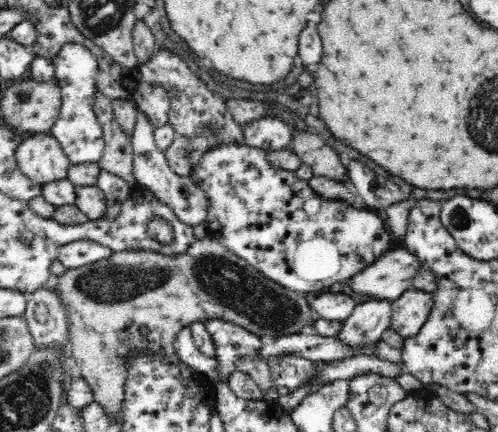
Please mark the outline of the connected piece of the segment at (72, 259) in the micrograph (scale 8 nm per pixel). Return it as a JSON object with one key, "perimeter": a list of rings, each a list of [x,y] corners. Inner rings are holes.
{"perimeter":[[[76,240],[59,248],[57,260],[63,264],[64,268],[70,270],[108,258],[112,253],[112,249],[92,240]]]}

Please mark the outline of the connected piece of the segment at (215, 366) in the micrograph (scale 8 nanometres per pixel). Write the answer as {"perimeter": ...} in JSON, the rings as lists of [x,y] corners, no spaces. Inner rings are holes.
{"perimeter":[[[184,327],[174,341],[176,354],[181,362],[190,366],[194,371],[207,375],[210,381],[217,382],[219,377],[219,361],[204,356],[193,341],[190,329]]]}

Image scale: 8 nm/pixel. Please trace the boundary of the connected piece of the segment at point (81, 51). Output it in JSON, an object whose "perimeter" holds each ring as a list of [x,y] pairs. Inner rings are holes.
{"perimeter":[[[75,43],[64,44],[59,54],[51,59],[55,82],[61,89],[62,104],[50,133],[60,143],[71,165],[98,163],[105,148],[103,128],[93,111],[93,102],[98,94],[97,78],[101,75],[99,63],[87,47]]]}

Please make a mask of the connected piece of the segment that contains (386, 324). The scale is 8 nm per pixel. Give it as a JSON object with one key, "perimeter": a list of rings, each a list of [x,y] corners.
{"perimeter":[[[367,298],[357,304],[352,314],[343,321],[337,337],[352,348],[380,341],[384,331],[391,328],[392,303],[389,299]]]}

